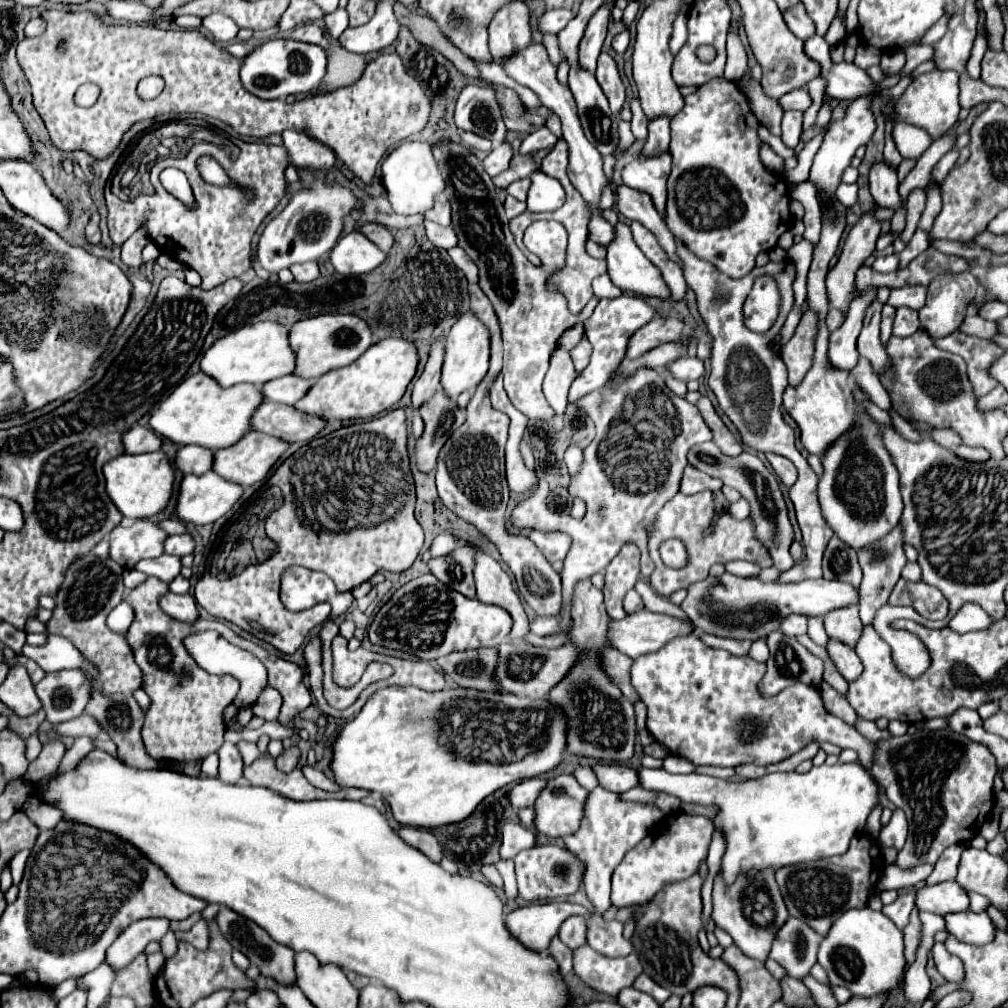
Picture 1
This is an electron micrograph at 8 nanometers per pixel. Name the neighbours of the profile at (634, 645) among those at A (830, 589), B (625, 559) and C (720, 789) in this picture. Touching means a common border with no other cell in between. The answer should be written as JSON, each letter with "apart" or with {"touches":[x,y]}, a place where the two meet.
{"A":{"touches":[692,625]},"B":{"touches":[620,618]},"C":"apart"}

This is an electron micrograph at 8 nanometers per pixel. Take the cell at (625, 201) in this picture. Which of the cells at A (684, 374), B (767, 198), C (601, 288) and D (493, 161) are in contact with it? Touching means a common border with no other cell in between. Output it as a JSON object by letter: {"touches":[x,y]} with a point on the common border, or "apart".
{"A":"apart","B":{"touches":[668,228]},"C":"apart","D":"apart"}

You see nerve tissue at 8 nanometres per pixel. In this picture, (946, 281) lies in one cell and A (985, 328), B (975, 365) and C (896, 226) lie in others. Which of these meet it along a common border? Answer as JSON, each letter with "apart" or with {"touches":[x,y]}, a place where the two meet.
{"A":{"touches":[963,320]},"B":{"touches":[945,336]},"C":"apart"}

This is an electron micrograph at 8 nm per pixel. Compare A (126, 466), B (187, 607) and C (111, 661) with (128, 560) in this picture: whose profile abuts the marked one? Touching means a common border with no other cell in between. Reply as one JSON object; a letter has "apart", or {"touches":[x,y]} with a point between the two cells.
{"A":{"touches":[138,518]},"B":"apart","C":{"touches":[117,563]}}

